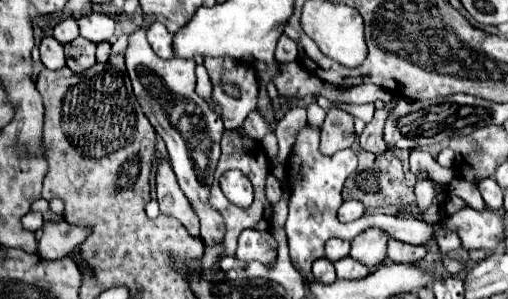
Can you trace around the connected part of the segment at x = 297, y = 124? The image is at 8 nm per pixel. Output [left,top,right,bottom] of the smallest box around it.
[270,107,307,167]

